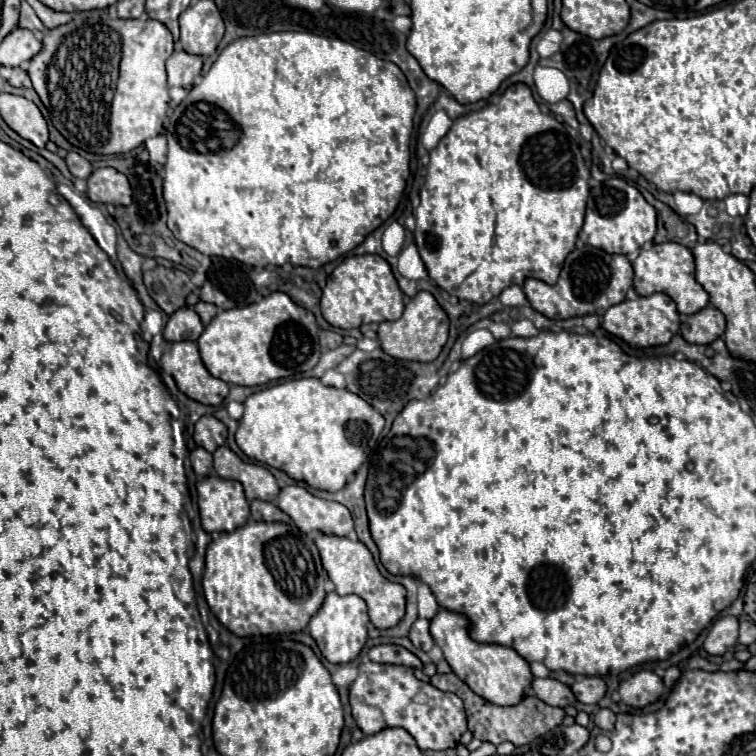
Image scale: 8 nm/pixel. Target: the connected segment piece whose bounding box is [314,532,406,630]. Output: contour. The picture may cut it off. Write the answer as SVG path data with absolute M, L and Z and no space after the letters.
M314 532L316 546L322 556L324 570L328 572L330 580L336 584L336 592L346 596L346 594L356 594L368 604L368 614L370 620L376 628L392 628L396 626L402 616L404 616L404 606L406 606L406 588L398 582L390 582L384 578L372 558L372 552L362 544L360 540L352 540L348 536L334 536L334 534L324 534L324 532Z

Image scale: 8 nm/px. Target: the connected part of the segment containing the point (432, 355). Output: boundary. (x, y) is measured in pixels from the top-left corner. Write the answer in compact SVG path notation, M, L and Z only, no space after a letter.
M418 292L404 308L404 314L394 322L382 322L378 328L378 340L384 352L400 360L432 362L440 354L448 340L448 316L430 292Z

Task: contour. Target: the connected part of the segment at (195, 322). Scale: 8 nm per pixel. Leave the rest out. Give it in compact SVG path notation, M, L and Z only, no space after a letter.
M184 306L170 314L162 334L168 342L178 342L178 340L198 340L202 330L204 324L200 322L198 314L190 306Z

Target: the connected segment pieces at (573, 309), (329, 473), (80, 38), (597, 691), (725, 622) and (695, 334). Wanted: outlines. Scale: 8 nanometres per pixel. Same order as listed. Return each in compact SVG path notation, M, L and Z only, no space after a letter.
M578 244L578 248L574 248L568 254L556 284L550 286L542 280L528 278L522 288L534 310L552 320L564 320L572 316L594 314L598 310L608 310L612 304L620 304L620 300L626 298L630 286L632 286L632 266L624 254L608 254L600 248Z
M298 378L258 390L244 400L244 416L238 422L236 444L252 460L284 470L290 478L306 480L314 488L336 492L344 488L348 476L352 476L352 472L356 472L356 468L360 468L360 464L370 456L370 446L378 444L382 428L384 416L364 398L348 392L346 388L340 390L326 386L318 378Z
M88 10L76 12L68 24L52 28L42 38L42 50L28 60L28 76L42 104L46 104L54 128L72 146L94 154L124 154L162 132L170 104L164 66L172 52L174 40L162 22L152 18L112 20L104 10Z
M584 676L580 680L576 680L570 690L574 692L574 696L578 698L578 702L582 704L596 704L604 692L606 692L606 684L602 678L598 676Z
M722 616L722 618L714 620L714 624L710 626L708 636L704 640L704 648L712 656L722 656L736 642L738 642L738 618Z
M702 308L682 322L680 334L692 344L710 344L724 334L724 328L726 320L718 308Z

